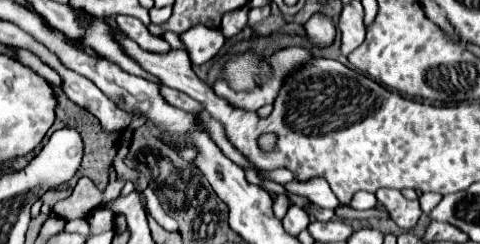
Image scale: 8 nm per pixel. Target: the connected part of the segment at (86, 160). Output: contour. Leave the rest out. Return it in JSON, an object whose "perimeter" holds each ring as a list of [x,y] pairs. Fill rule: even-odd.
{"perimeter":[[[53,86],[53,92],[55,92],[55,98],[57,98],[59,104],[57,104],[57,108],[55,108],[55,114],[57,114],[57,116],[55,116],[55,124],[53,124],[53,128],[49,130],[49,134],[51,134],[53,130],[59,130],[59,128],[73,128],[73,130],[77,130],[77,132],[81,134],[81,138],[83,138],[83,142],[85,142],[83,164],[81,164],[79,172],[75,174],[75,178],[71,180],[71,186],[69,186],[69,188],[73,188],[73,186],[75,186],[73,182],[77,182],[81,176],[89,176],[89,178],[97,184],[99,190],[105,190],[105,186],[107,186],[107,182],[109,182],[109,170],[111,170],[113,160],[115,160],[115,154],[117,154],[117,150],[119,150],[121,132],[107,132],[107,130],[103,130],[101,124],[99,124],[99,120],[97,120],[91,112],[87,112],[85,108],[75,106],[75,104],[71,104],[71,102],[67,102],[65,96],[63,96],[63,92],[61,92],[57,86]]]}

